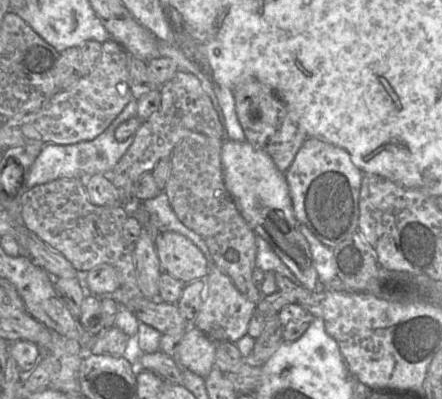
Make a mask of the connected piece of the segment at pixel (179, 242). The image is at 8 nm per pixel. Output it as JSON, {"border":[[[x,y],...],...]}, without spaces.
{"border":[[[162,231],[155,237],[154,245],[163,272],[185,284],[206,279],[209,262],[187,237],[173,231]]]}

